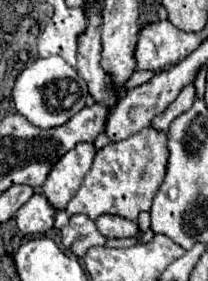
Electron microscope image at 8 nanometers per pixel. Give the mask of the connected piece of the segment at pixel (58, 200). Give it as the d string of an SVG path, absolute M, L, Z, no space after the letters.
M80 142L76 148L66 152L56 162L52 172L48 174L48 180L42 186L48 202L56 210L64 210L66 204L72 200L72 196L76 194L76 190L82 184L84 174L92 166L94 154L96 154L96 148L92 144Z

